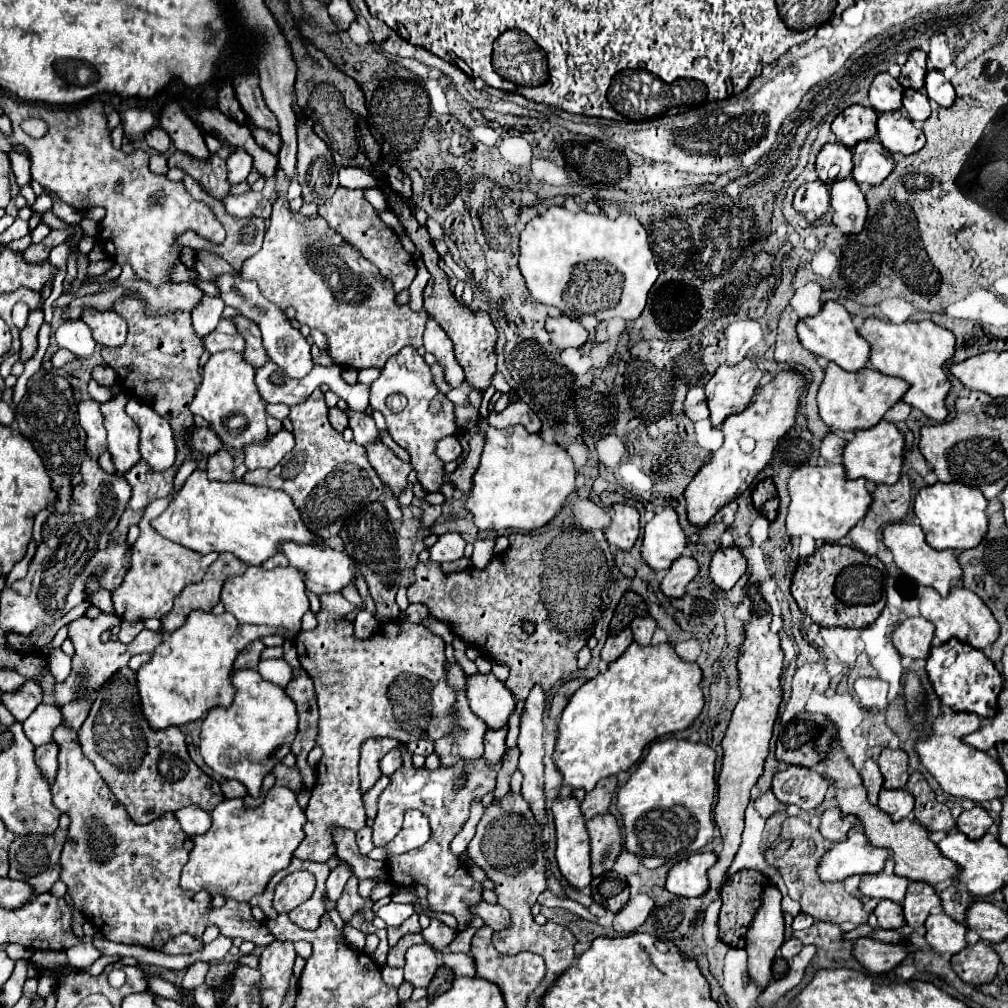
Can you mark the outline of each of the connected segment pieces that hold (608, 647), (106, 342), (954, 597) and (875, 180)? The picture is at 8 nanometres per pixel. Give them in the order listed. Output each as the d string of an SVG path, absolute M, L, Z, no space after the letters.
M624 629L624 631L620 631L618 635L608 637L608 641L604 643L604 649L602 649L602 653L600 653L602 661L606 661L606 663L616 661L616 659L628 649L630 643L632 643L632 631L630 631L630 629Z
M94 307L82 309L82 319L90 325L94 341L104 347L118 347L126 339L126 321L114 311L100 311Z
M926 587L920 597L920 615L934 623L934 637L942 643L956 637L962 643L968 643L976 649L986 649L998 639L1000 633L998 623L994 615L988 611L988 607L984 607L984 601L966 587L952 587L948 597L940 597L934 589Z
M876 137L854 145L852 159L854 159L852 177L860 185L880 185L894 169L892 153L888 153Z

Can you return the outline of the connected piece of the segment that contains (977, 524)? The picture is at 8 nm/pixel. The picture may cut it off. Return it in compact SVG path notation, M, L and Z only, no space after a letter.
M934 483L922 487L914 497L914 515L926 535L926 541L934 549L970 549L980 543L986 535L988 517L984 513L986 499L976 487L966 487L962 483Z

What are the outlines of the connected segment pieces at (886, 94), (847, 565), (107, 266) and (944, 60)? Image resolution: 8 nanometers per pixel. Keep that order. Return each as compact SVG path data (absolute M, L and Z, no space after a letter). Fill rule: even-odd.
M880 73L876 75L876 79L872 81L868 99L874 111L878 113L886 113L886 111L898 111L902 109L902 85L888 73Z
M836 543L822 545L810 557L798 561L790 591L800 611L804 611L816 625L864 629L876 621L886 605L886 595L882 591L884 573L884 565L876 557L868 557L854 547ZM868 575L872 575L872 579L868 579ZM864 581L868 581L866 589Z
M108 259L90 263L86 271L86 277L99 277L105 274L107 271L109 271L112 268L112 266L112 262Z
M934 33L930 37L930 51L928 51L928 61L934 69L942 71L946 65L954 63L952 51L946 45L946 35L944 33Z

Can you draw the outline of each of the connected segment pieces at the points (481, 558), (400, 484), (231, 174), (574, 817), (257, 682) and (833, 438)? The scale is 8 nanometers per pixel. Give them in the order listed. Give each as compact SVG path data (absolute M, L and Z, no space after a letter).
M478 539L474 542L473 553L471 556L473 567L484 569L494 554L496 539Z
M380 437L376 439L376 443L368 443L366 457L384 485L388 485L396 495L408 485L408 473L412 471L412 465L400 461L394 451L380 441Z
M234 151L226 163L228 163L228 181L230 183L246 181L246 177L252 169L252 157L246 151Z
M574 797L568 799L556 799L552 805L552 813L556 819L556 861L562 877L578 891L586 889L592 881L590 871L590 839L586 831L584 817L580 813L580 803Z
M234 671L230 681L236 689L234 703L226 709L212 707L208 711L200 731L200 753L214 773L240 781L248 795L258 797L262 779L290 753L290 743L298 731L296 705L282 687L266 681L258 671Z
M830 431L830 433L822 439L820 455L822 455L828 463L840 463L840 457L842 457L842 449L844 449L844 445L846 445L846 441L844 441L838 433Z

